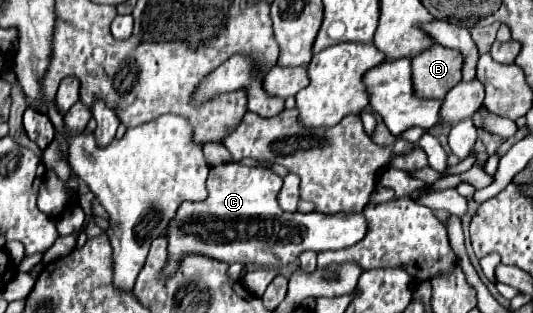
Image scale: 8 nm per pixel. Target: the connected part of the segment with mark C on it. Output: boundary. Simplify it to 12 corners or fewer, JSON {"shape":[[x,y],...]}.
{"shape":[[210,168],[204,202],[166,228],[168,274],[184,254],[286,266],[346,248],[364,214],[284,212],[282,178]]}

